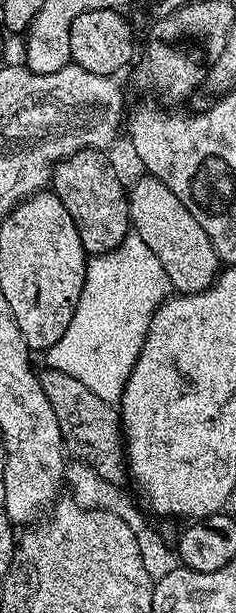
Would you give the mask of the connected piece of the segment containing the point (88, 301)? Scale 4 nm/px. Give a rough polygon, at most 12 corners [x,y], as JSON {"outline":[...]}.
{"outline":[[129,232],[91,255],[70,328],[46,352],[119,403],[169,294]]}

